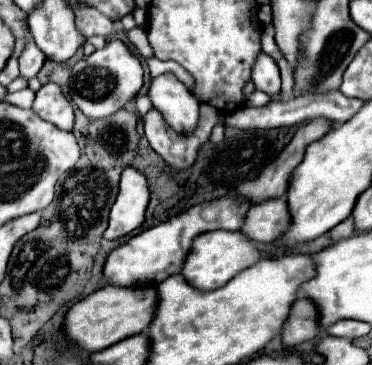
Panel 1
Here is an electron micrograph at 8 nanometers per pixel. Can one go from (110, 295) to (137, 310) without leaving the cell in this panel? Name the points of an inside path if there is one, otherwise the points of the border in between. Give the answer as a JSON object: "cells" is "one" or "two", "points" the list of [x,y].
{"cells":"one","points":[[125,302]]}

